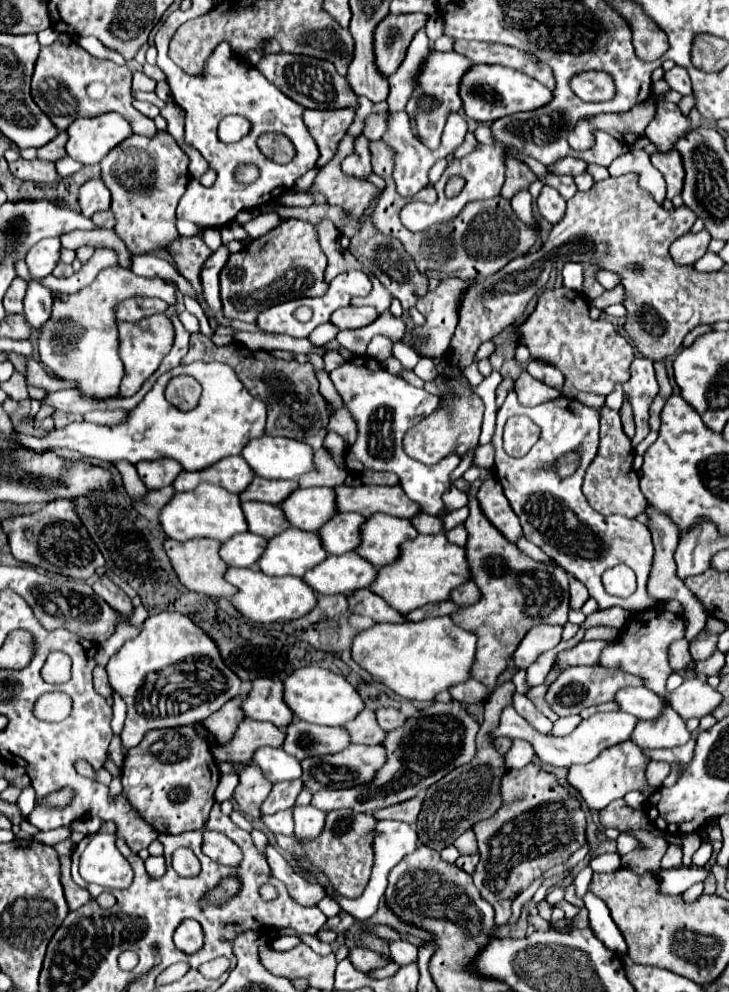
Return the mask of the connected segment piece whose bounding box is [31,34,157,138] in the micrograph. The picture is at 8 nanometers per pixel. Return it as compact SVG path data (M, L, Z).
M61 34L57 42L41 48L41 54L35 62L35 72L31 78L31 96L35 104L47 114L47 118L55 124L57 130L67 130L67 126L77 116L93 118L103 112L119 112L125 114L135 134L151 138L157 134L157 126L151 118L145 118L141 112L133 108L131 98L131 76L127 66L117 66L113 62L97 60L87 54L73 38Z

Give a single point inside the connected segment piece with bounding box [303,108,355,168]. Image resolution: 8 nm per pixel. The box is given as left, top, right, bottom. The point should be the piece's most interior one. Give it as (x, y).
(327, 127)

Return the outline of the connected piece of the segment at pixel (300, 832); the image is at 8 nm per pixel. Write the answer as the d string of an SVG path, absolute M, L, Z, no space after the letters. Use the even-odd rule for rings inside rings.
M295 806L295 838L297 840L313 840L321 834L325 826L325 812L309 806Z

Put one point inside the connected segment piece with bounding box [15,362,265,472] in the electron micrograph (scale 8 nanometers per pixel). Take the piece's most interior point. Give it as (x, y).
(227, 417)

